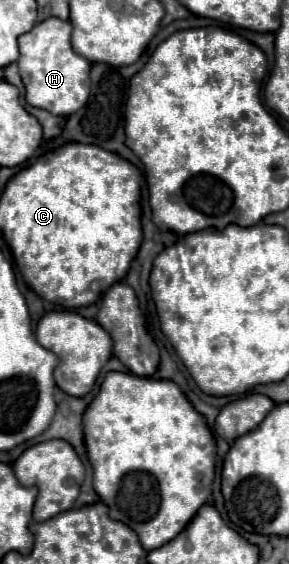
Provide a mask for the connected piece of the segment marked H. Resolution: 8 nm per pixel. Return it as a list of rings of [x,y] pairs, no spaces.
[[[49,17],[19,37],[21,55],[17,63],[25,85],[27,103],[63,117],[79,111],[87,103],[91,85],[89,81],[91,63],[73,51],[71,31],[73,27],[69,21]]]

